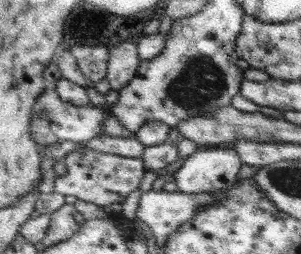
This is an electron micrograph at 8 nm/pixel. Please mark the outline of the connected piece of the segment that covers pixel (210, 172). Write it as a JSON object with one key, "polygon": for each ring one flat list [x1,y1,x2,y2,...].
{"polygon":[[202,147,186,159,175,172,174,180,182,193,202,193,228,190,237,184,238,173,244,161,235,147]]}

